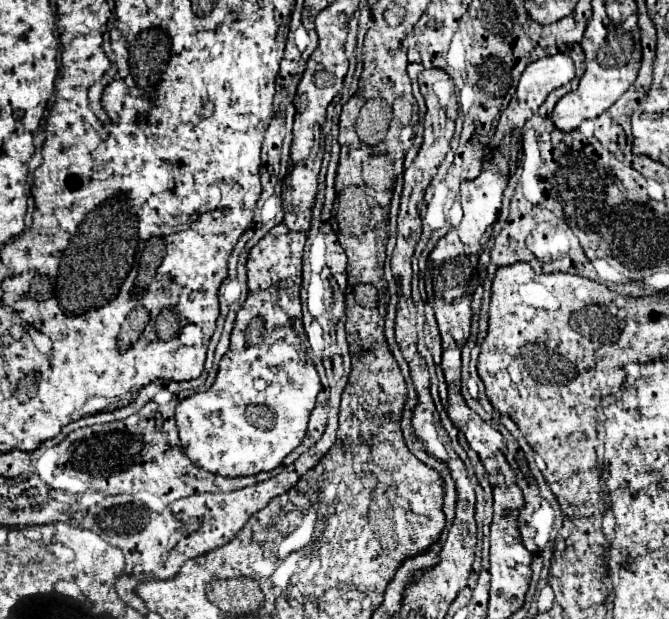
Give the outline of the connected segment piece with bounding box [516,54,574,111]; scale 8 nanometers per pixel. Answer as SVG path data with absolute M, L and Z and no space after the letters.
M546 56L544 60L536 60L536 64L530 64L524 70L524 76L516 87L516 96L526 100L537 111L552 90L568 84L572 78L574 62L570 56Z

